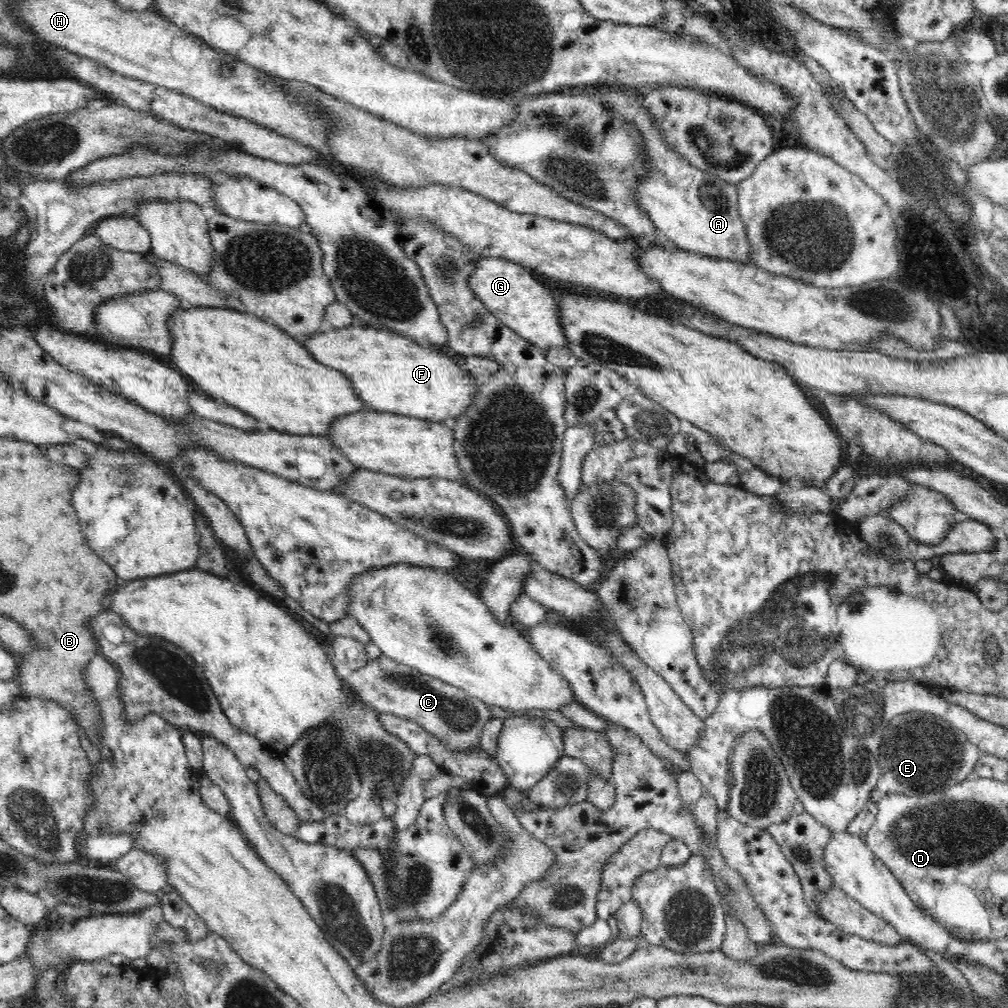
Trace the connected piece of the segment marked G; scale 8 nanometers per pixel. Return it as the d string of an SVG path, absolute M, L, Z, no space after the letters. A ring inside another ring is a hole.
M480 257L475 262L467 283L492 315L536 348L547 352L550 348L567 346L558 311L558 300L552 297L552 290L528 269L504 258Z

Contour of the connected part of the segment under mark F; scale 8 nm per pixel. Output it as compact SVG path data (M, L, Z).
M367 325L347 326L312 333L303 345L320 364L339 370L351 382L365 406L380 412L441 422L468 410L479 387L467 370L455 364L439 348L420 346L388 330Z

